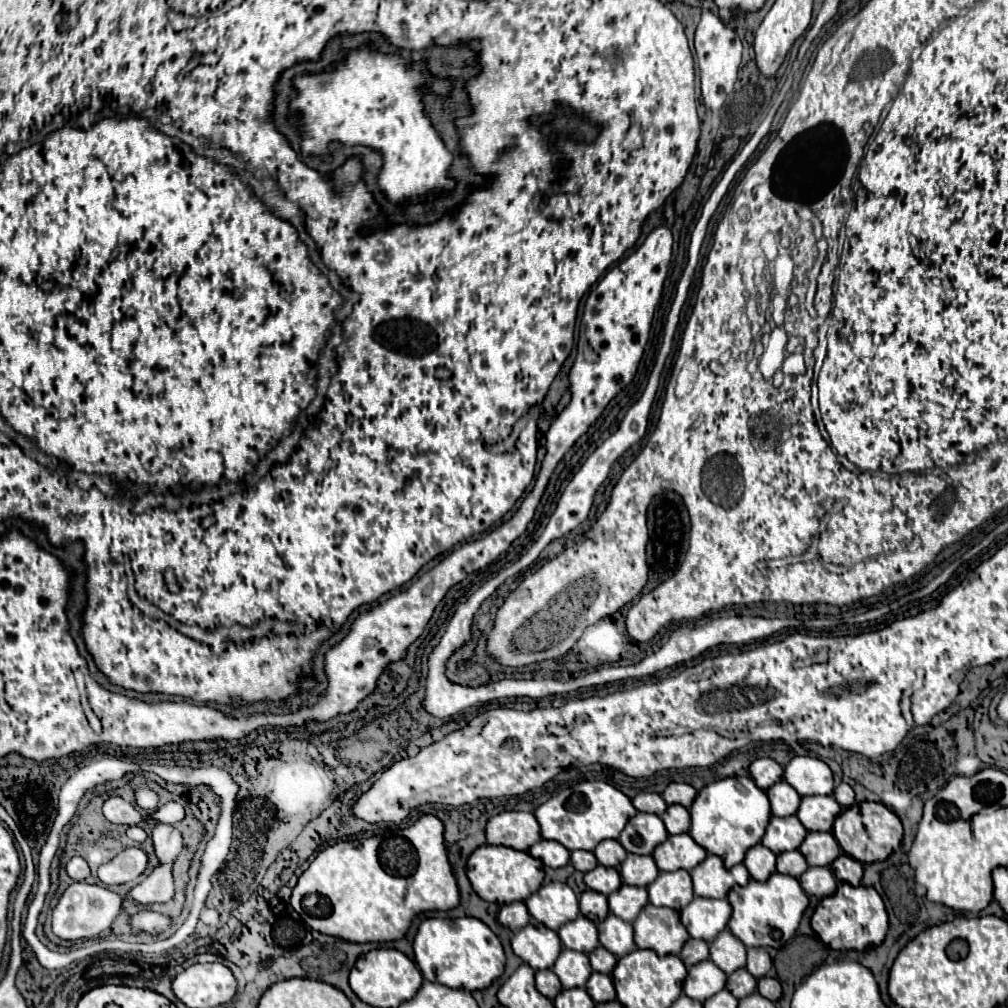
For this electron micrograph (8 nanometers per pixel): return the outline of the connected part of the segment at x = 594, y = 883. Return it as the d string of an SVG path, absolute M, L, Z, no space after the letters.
M598 865L584 875L584 883L602 895L610 895L622 885L622 879L618 869L608 869L604 865Z

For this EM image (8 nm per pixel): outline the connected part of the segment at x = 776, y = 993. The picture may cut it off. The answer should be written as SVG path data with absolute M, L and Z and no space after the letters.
M762 977L762 979L758 979L758 993L774 1003L774 1001L780 999L782 987L780 987L780 983L778 983L776 979L772 979L772 977Z

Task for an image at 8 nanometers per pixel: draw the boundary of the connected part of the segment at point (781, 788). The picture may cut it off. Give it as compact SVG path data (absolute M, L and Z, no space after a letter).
M786 781L774 783L774 787L770 787L766 791L766 795L768 795L770 805L772 805L772 815L788 817L788 815L794 815L798 811L800 795Z

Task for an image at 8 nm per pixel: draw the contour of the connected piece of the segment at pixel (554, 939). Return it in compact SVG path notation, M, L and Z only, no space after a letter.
M532 921L514 935L512 949L524 963L528 963L534 971L538 971L550 969L554 965L554 961L562 951L562 945L556 931L548 929L542 923Z

